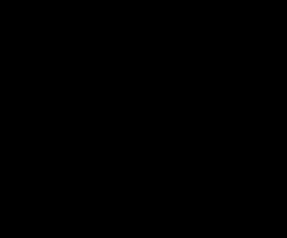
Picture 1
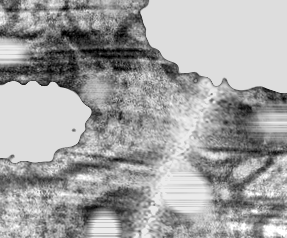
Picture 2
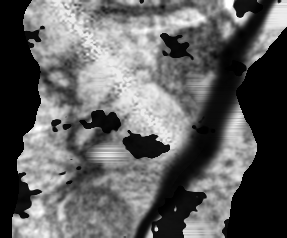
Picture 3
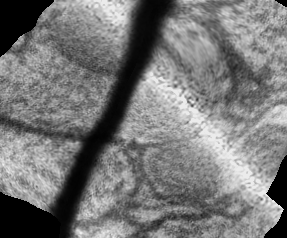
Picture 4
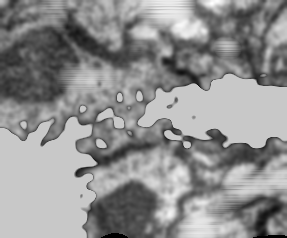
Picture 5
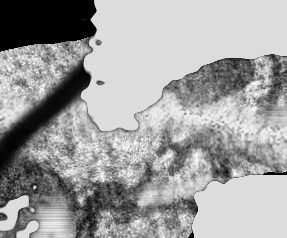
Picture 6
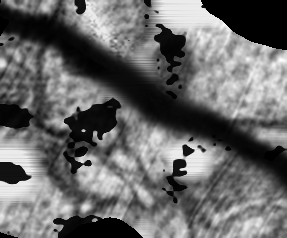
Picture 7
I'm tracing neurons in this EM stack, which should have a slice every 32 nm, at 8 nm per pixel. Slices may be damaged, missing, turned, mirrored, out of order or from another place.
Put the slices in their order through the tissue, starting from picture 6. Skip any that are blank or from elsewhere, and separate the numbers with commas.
6, 7, 3, 2, 5, 4

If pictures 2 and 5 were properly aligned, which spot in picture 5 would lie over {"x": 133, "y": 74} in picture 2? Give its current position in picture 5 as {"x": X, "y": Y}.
{"x": 132, "y": 70}

